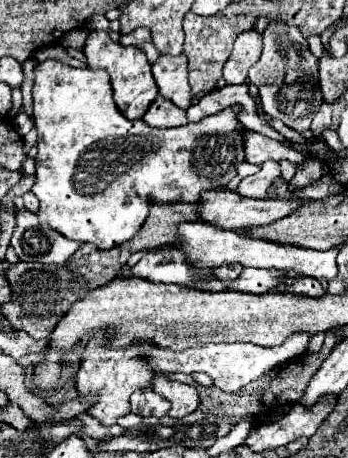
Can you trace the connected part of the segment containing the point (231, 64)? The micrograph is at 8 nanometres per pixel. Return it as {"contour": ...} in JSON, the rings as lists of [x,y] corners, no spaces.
{"contour":[[[250,28],[236,36],[234,50],[224,64],[224,80],[228,84],[242,84],[248,78],[248,70],[258,62],[262,52],[262,34],[256,28]]]}

